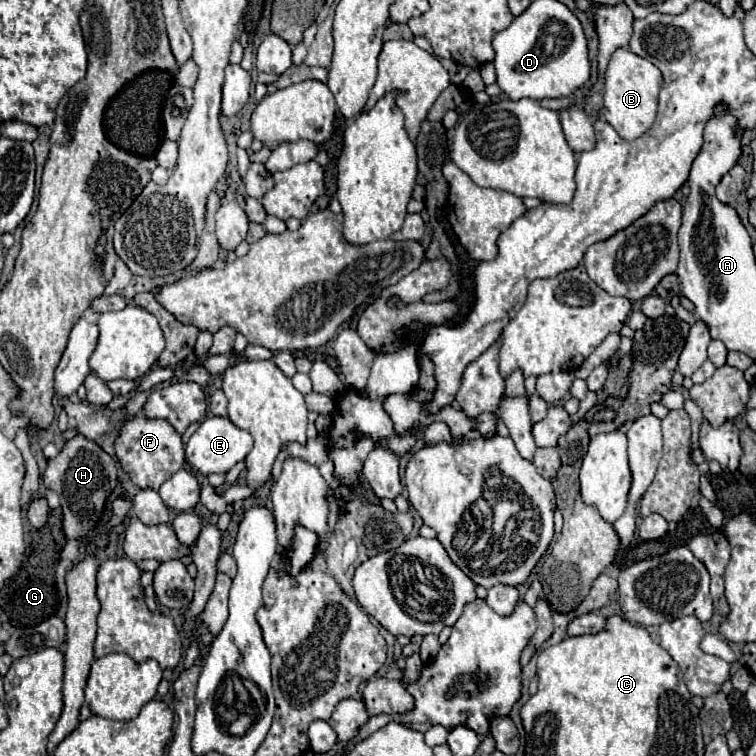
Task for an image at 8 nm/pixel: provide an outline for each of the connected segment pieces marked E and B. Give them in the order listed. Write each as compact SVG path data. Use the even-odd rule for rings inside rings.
M213 415L213 417L203 419L199 429L187 441L185 461L193 473L201 473L201 475L227 473L233 465L243 461L251 449L253 449L253 437L247 431L237 429L227 417L215 417Z
M617 49L605 73L605 89L603 89L605 121L613 125L615 131L627 141L641 137L655 121L657 95L661 91L661 85L663 85L663 75L651 61L635 55L631 49Z

